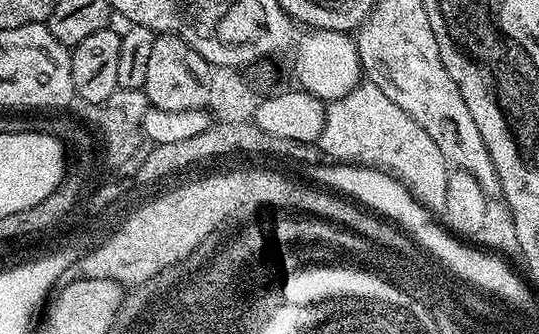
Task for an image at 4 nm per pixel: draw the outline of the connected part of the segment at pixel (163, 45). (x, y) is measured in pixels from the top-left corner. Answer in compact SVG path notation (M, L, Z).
M161 34L153 40L153 49L149 56L149 68L145 75L142 93L147 102L169 112L182 110L201 110L208 105L210 80L213 67L205 61L201 52L189 48L185 40L175 34Z

